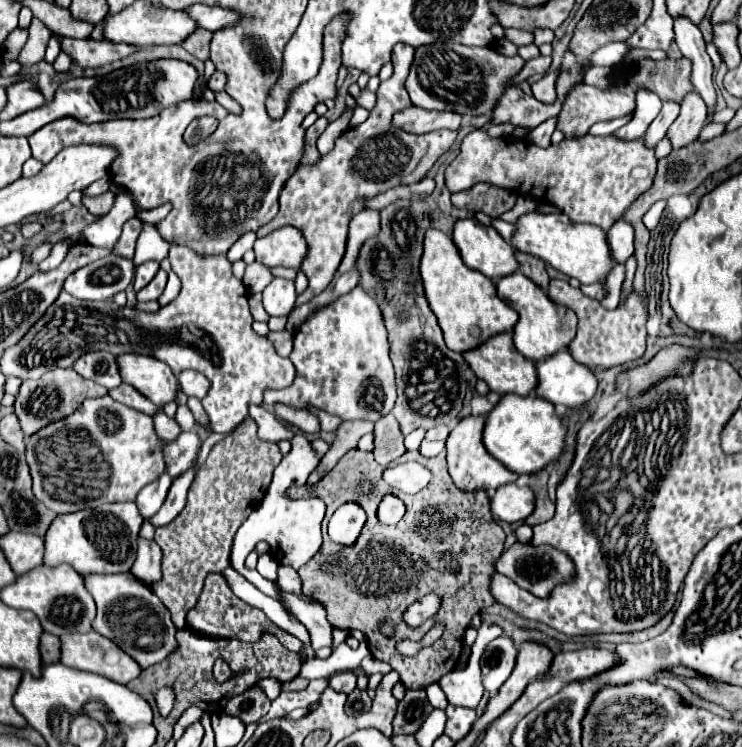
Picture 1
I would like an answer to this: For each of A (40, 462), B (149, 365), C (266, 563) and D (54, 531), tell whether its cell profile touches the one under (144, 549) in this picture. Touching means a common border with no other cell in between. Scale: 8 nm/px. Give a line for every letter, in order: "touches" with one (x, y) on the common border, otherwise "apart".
A: apart
B: apart
C: apart
D: touches (136, 554)

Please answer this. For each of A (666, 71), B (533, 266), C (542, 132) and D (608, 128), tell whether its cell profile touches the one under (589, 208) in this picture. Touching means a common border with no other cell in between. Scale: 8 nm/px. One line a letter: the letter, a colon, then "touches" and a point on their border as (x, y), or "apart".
A: touches (576, 137)
B: apart
C: touches (537, 144)
D: touches (599, 136)

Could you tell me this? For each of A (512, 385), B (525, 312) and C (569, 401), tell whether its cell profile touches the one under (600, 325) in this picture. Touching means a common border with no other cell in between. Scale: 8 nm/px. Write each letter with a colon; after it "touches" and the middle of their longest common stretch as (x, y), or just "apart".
A: apart
B: touches (567, 308)
C: touches (578, 363)

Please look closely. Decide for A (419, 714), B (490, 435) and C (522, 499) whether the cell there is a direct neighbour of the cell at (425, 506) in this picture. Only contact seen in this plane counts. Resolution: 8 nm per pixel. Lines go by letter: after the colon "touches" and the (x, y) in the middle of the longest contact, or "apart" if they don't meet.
A: touches (416, 689)
B: apart
C: touches (490, 509)

